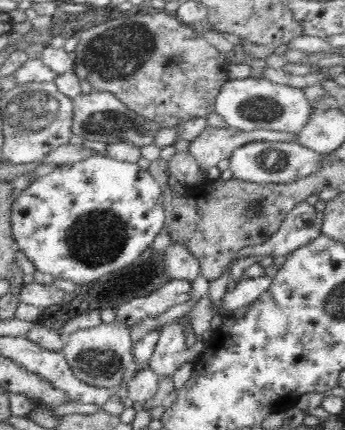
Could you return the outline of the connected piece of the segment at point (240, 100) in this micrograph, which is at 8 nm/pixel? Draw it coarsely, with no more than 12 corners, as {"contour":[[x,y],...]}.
{"contour":[[227,80],[214,111],[229,128],[297,133],[313,107],[303,88]]}

